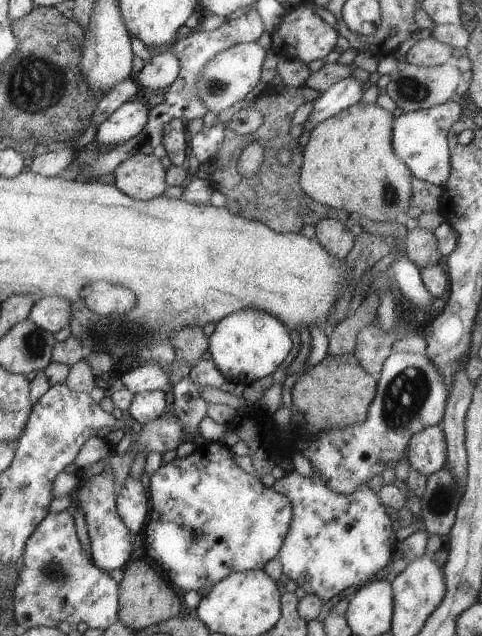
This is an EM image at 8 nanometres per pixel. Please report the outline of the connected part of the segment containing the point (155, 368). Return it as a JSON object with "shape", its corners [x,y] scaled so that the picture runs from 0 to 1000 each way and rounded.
{"shape":[[[303,569],[274,579],[268,585],[255,585],[245,591],[272,619],[295,616],[334,615],[357,612],[346,586],[320,569]]]}

